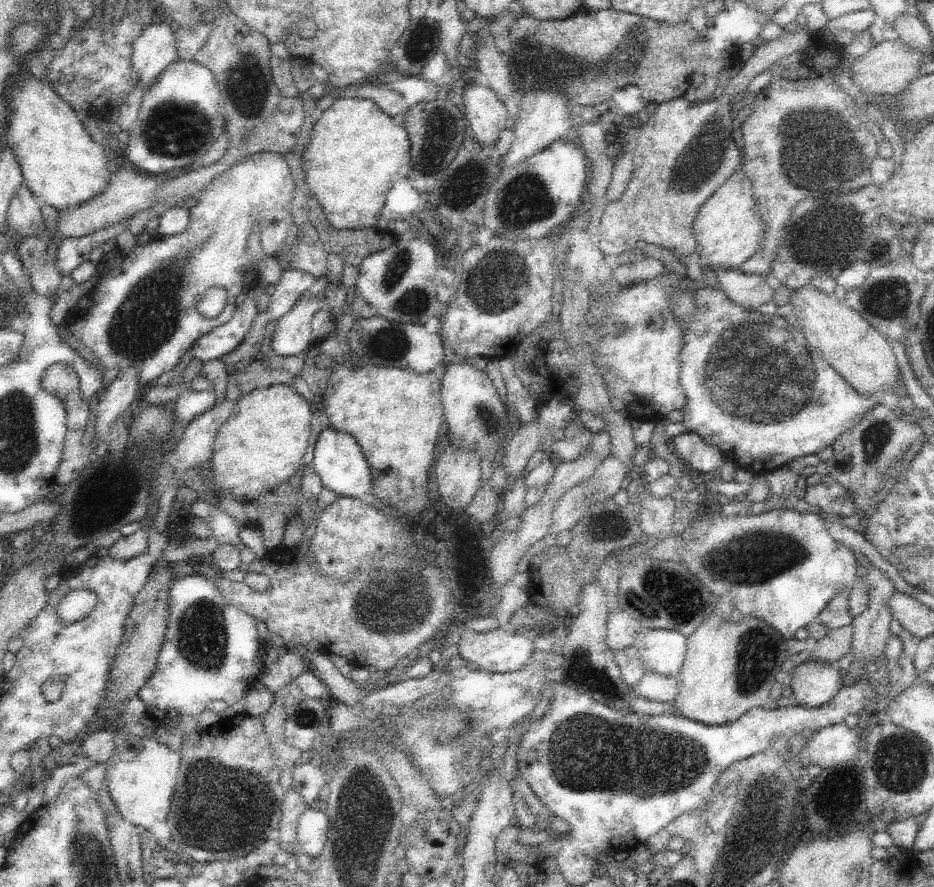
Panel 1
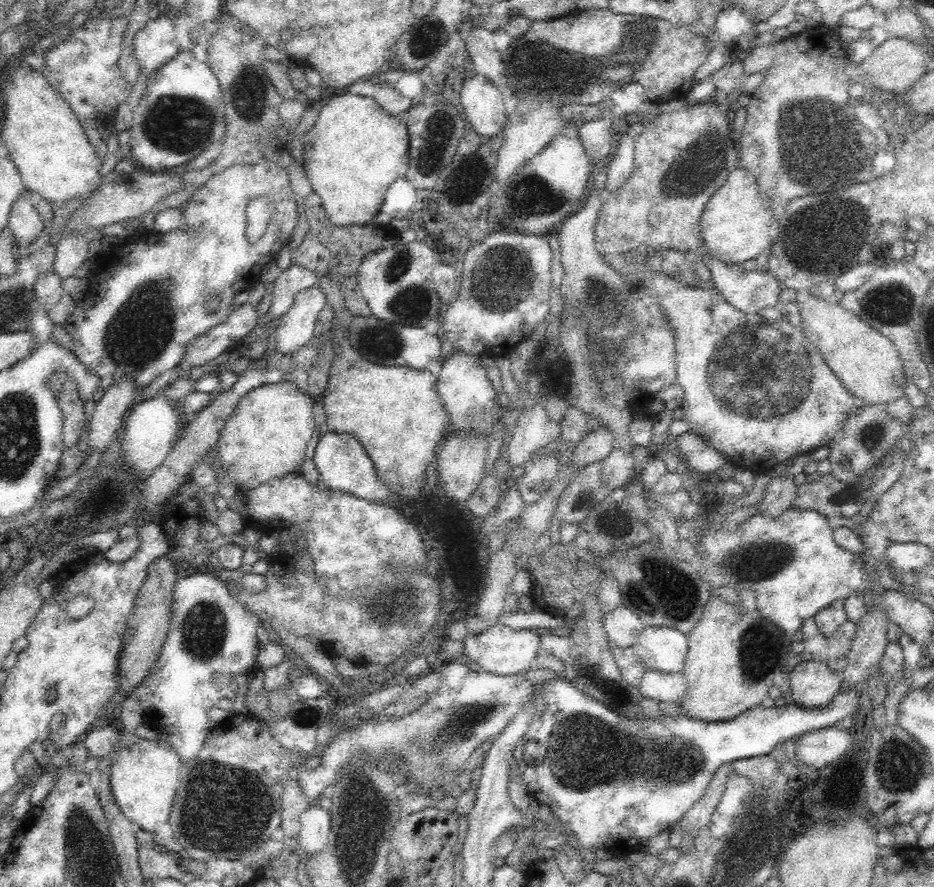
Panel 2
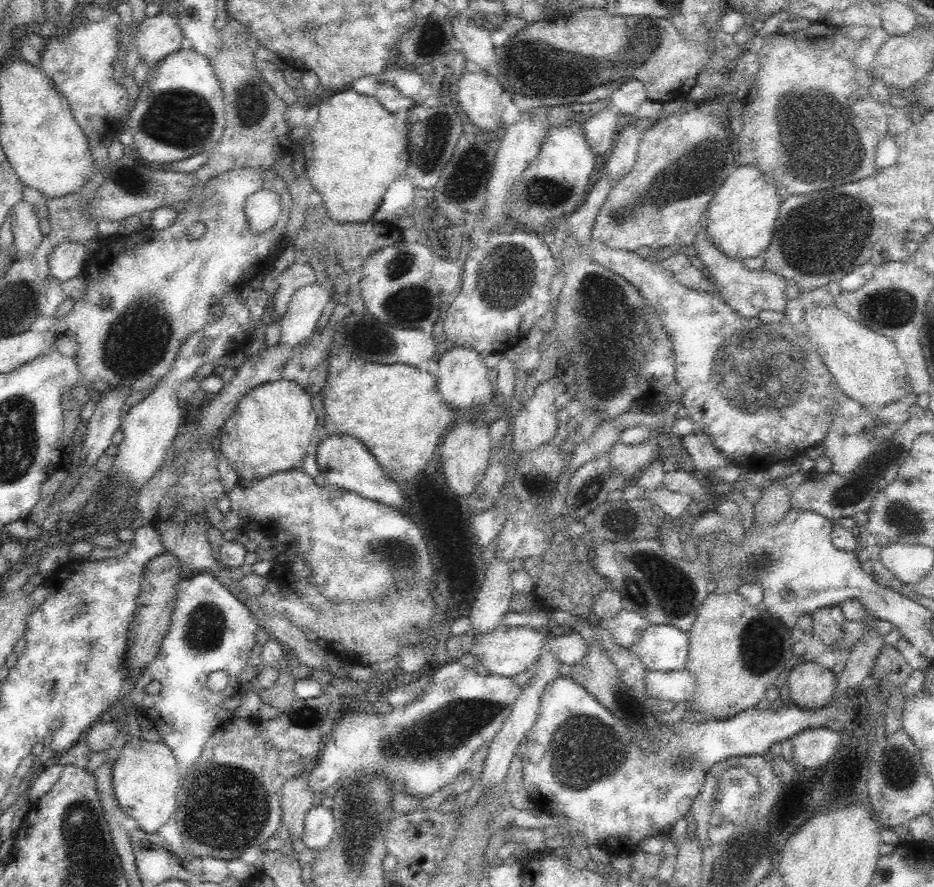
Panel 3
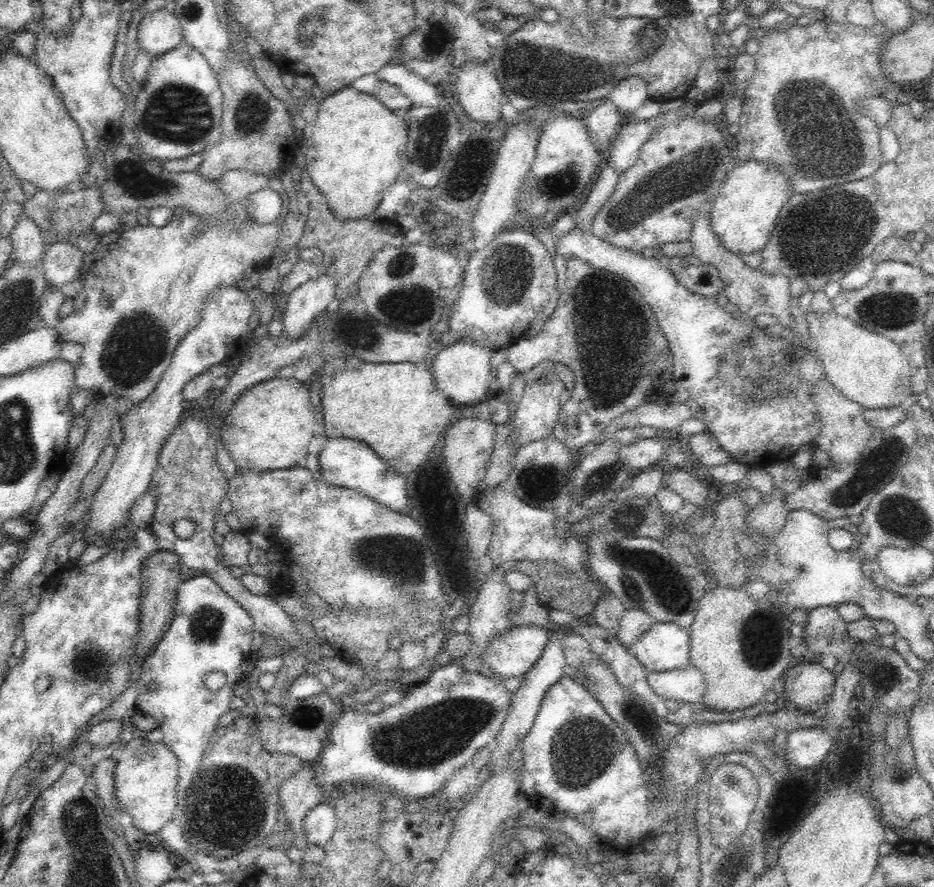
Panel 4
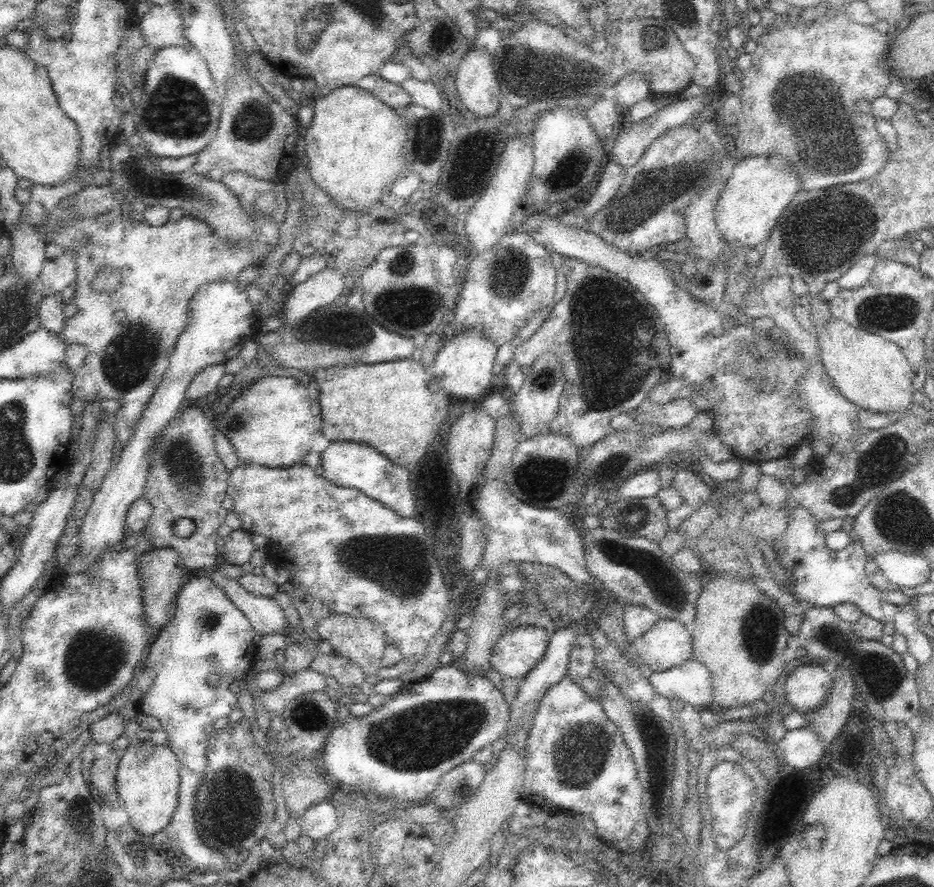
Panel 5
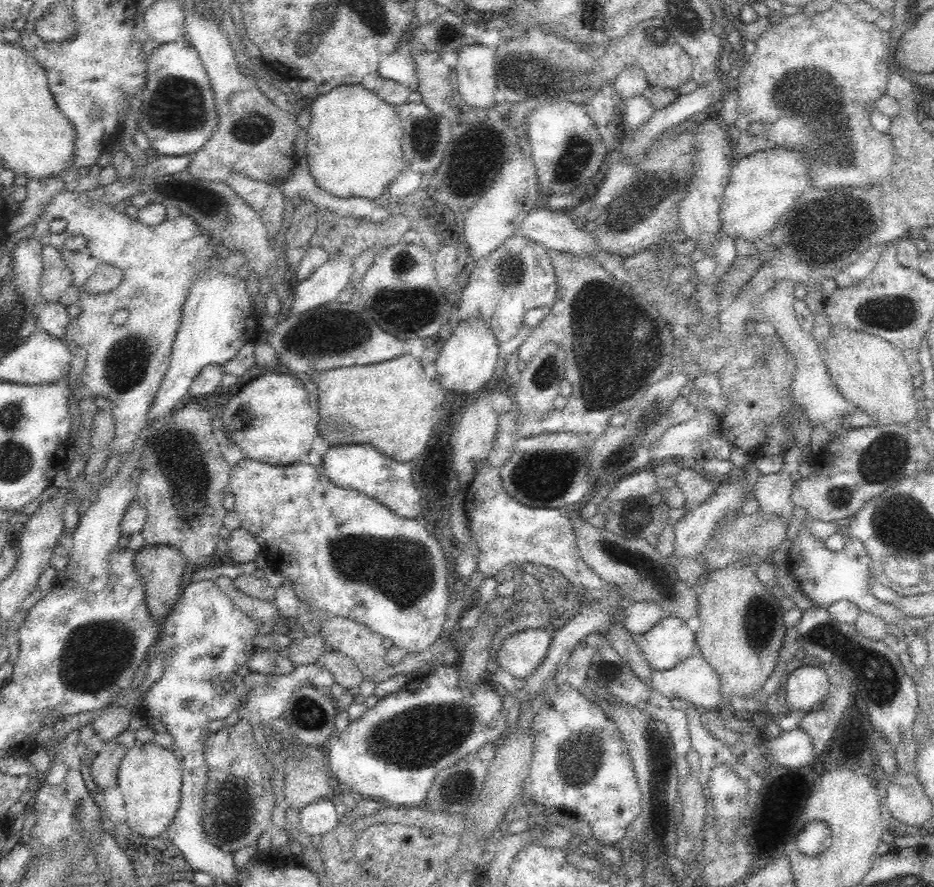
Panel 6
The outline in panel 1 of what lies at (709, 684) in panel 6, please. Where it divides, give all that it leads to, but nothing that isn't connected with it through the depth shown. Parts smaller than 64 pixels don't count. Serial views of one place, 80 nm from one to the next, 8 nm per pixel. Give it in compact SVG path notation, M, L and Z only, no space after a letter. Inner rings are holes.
M646 672L633 686L638 697L660 703L673 703L679 693L677 676Z

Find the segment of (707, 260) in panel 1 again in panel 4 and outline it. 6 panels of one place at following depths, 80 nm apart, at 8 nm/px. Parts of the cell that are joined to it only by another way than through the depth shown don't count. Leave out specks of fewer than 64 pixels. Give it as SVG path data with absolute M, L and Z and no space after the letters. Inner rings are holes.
M748 160L728 172L718 196L709 206L712 231L718 241L732 253L751 254L761 252L767 246L781 208L793 193L788 177L777 169L759 160Z

